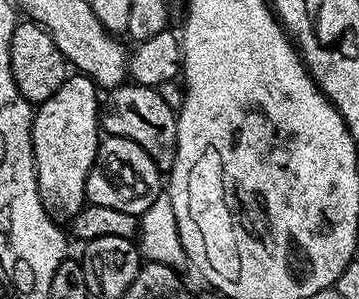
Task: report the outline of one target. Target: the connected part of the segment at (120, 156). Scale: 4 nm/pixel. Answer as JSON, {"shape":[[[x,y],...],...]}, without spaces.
{"shape":[[[104,135],[99,141],[93,166],[87,175],[86,199],[97,206],[124,211],[140,217],[161,195],[161,173],[159,167],[129,138]]]}

